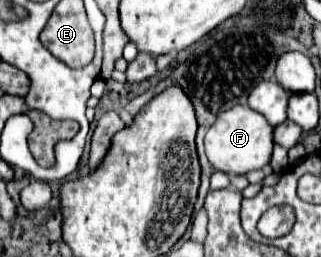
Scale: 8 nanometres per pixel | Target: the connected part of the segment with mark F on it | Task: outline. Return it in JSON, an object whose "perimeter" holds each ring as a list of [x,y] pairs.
{"perimeter":[[[234,106],[230,110],[222,110],[216,116],[216,122],[210,126],[204,138],[206,156],[214,170],[226,174],[248,174],[250,170],[260,170],[270,164],[272,158],[272,126],[252,108]]]}

